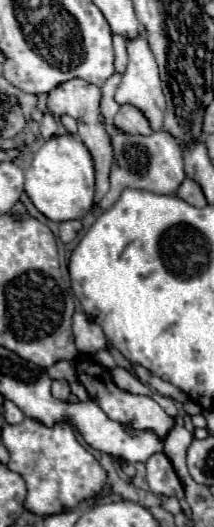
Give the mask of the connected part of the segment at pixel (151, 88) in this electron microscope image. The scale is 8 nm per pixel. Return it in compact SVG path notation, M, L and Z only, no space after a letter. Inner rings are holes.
M138 33L138 37L130 39L126 43L126 49L128 49L128 67L122 75L122 83L120 87L116 89L116 103L124 105L124 103L130 103L134 107L138 107L150 121L152 129L158 131L162 129L162 119L164 119L164 109L166 109L166 103L164 103L164 95L162 95L162 85L160 85L160 77L158 77L158 65L156 65L156 59L146 43L146 35L144 33Z

